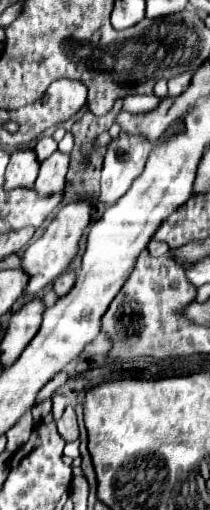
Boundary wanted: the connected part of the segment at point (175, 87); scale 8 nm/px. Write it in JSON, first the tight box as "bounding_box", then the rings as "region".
{"bounding_box":[169,74,191,96],"region":[[[181,74],[173,80],[169,80],[169,96],[179,96],[187,90],[189,86],[189,80],[191,80],[191,74]]]}

